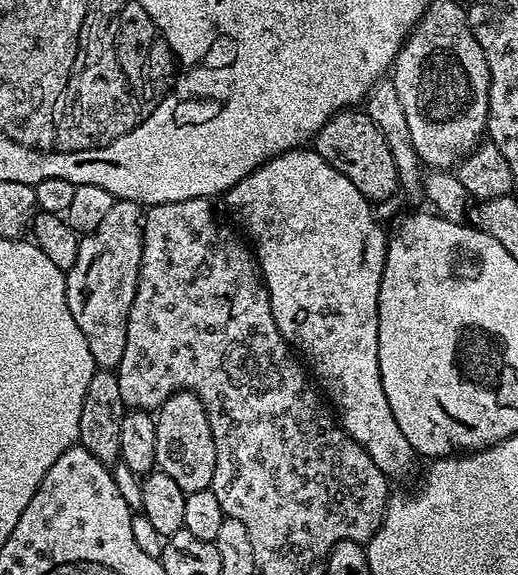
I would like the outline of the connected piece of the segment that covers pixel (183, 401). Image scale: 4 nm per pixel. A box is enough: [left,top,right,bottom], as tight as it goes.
[155,392,216,493]

